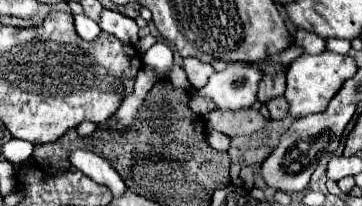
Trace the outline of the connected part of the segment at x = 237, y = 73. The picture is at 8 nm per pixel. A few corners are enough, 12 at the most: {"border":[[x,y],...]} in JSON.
{"border":[[228,66],[196,90],[220,110],[250,108],[262,74]]}

